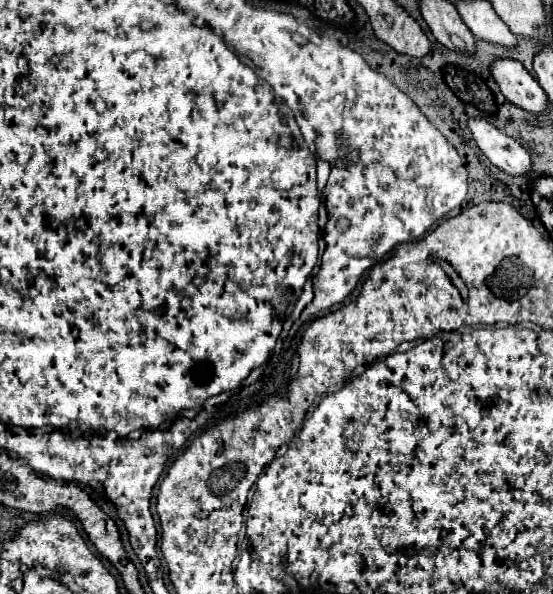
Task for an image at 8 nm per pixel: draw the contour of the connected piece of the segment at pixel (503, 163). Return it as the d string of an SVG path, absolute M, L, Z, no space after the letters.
M468 118L468 128L478 144L478 148L486 154L486 158L508 174L528 174L532 170L530 152L504 130L496 128L486 118Z

